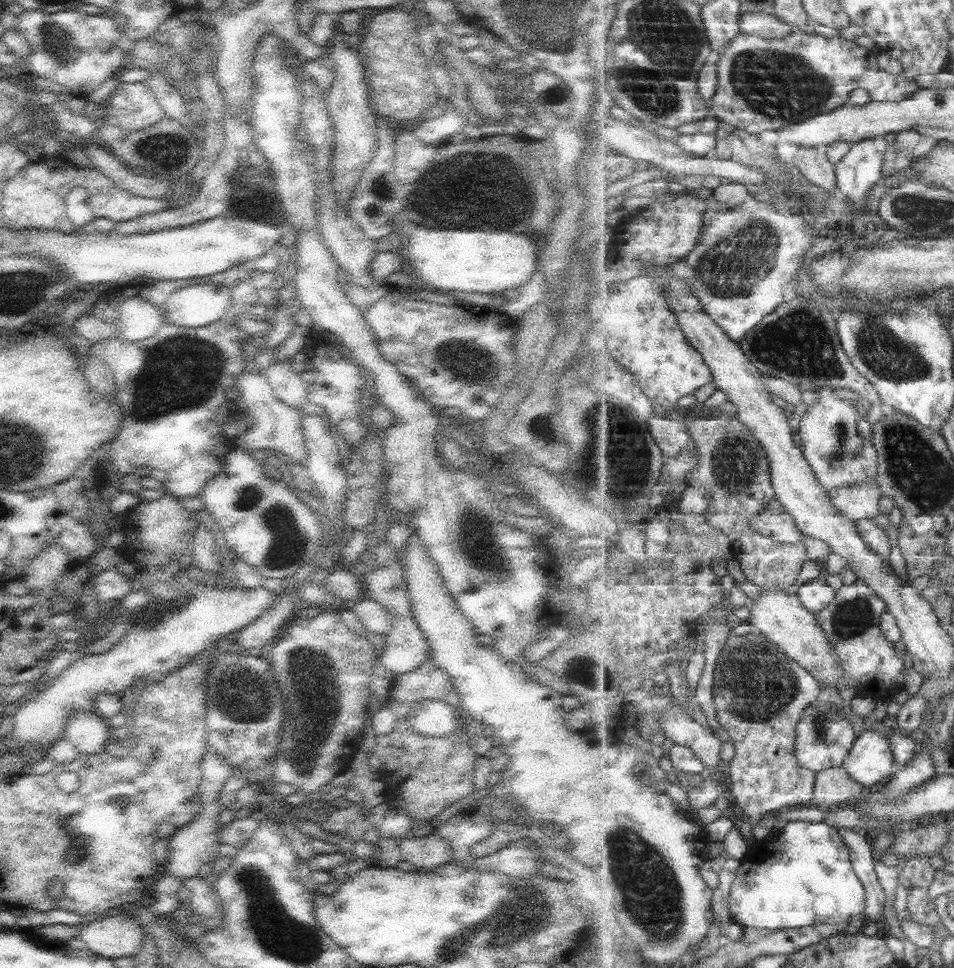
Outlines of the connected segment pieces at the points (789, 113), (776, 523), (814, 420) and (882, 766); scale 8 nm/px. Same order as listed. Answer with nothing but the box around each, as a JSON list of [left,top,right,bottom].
[[712,28,920,134],[750,499,802,544],[799,389,878,490],[843,730,895,788]]

